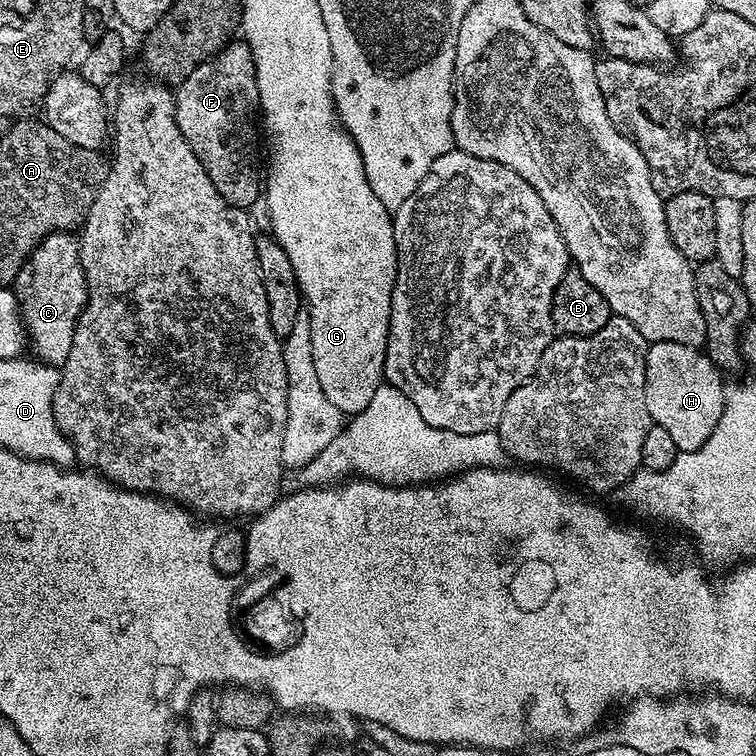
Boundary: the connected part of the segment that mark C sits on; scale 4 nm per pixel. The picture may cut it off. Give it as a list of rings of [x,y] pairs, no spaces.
[[[52,232],[49,236],[45,236],[44,241],[32,251],[22,270],[18,270],[14,291],[16,300],[20,304],[20,318],[24,322],[30,352],[32,348],[31,355],[46,364],[63,366],[66,358],[70,358],[70,346],[74,346],[74,330],[78,326],[78,318],[88,300],[88,287],[82,270],[79,239],[72,232]]]

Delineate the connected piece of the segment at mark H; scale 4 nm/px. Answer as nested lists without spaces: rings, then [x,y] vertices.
[[[652,342],[648,344],[644,397],[653,424],[670,433],[677,453],[691,454],[714,434],[718,418],[724,416],[725,377],[707,351],[691,344]]]

